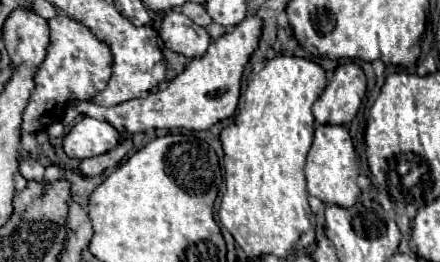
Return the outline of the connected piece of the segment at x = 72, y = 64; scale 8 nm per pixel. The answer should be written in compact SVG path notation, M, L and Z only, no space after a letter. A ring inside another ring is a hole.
M55 16L49 20L51 44L45 62L37 68L35 90L23 114L23 132L37 132L53 122L61 122L69 100L91 100L99 94L111 76L111 52L97 40L95 34L67 16Z

